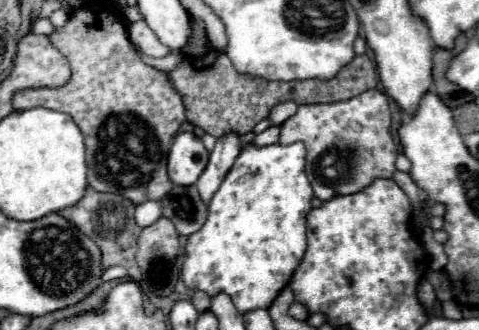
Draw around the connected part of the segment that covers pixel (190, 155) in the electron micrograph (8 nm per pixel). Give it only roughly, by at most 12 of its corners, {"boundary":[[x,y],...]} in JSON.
{"boundary":[[190,132],[174,138],[168,176],[192,186],[208,164],[208,150]]}

